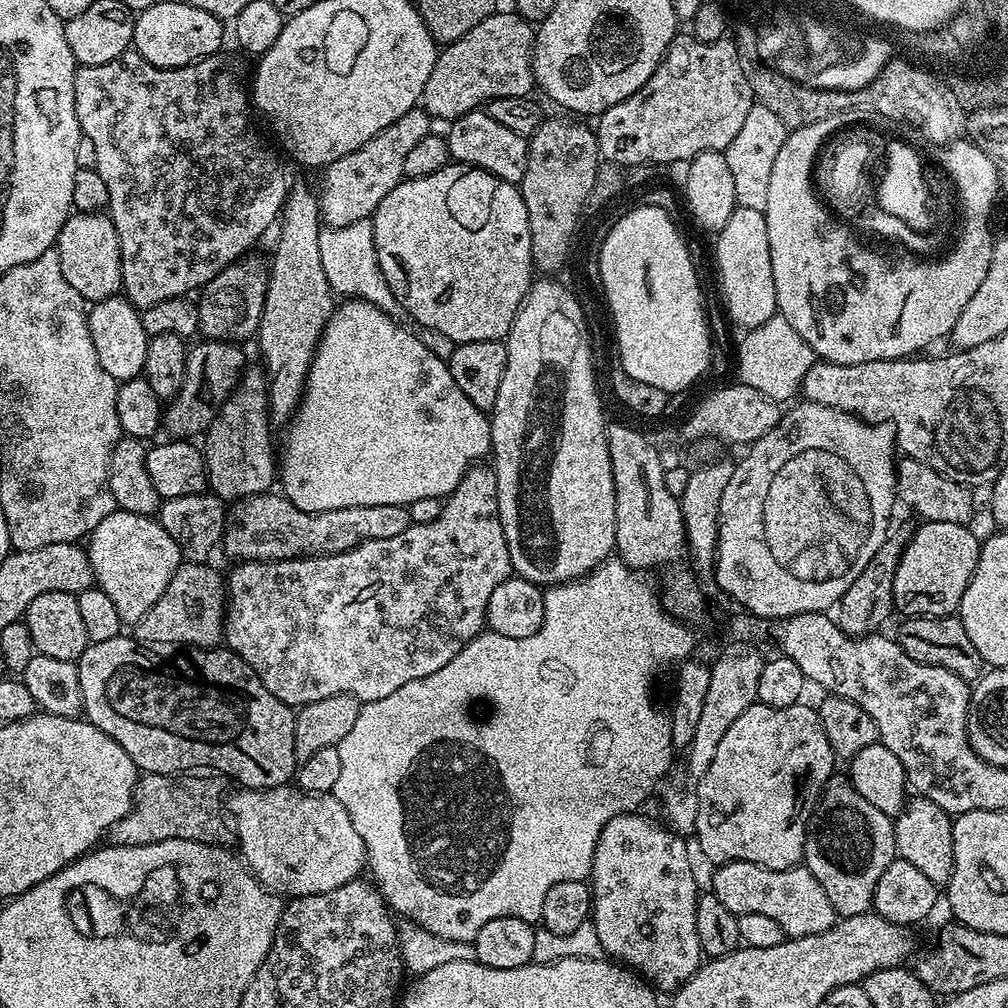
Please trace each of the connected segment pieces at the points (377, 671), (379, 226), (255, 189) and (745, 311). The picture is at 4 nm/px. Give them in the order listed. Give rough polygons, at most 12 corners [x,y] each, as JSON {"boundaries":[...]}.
{"boundaries":[[[496,474],[432,524],[226,576],[283,704],[442,670],[513,575]],[[450,162],[372,211],[420,328],[504,340],[532,287],[519,187]],[[219,59],[80,66],[125,299],[185,297],[290,180]],[[764,213],[715,233],[723,311],[741,330],[778,312]]]}

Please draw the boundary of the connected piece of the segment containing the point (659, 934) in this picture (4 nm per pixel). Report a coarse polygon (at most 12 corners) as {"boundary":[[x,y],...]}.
{"boundary":[[640,815],[598,838],[605,957],[671,994],[700,969],[685,837]]}

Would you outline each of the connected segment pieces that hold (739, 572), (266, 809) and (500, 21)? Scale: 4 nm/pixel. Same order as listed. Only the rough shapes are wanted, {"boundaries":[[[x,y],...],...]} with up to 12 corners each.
{"boundaries":[[[809,400],[738,460],[716,584],[839,605],[890,534],[896,433]],[[299,786],[227,797],[239,855],[281,898],[357,879],[346,806]],[[497,10],[439,49],[420,104],[451,122],[533,91],[533,25]]]}

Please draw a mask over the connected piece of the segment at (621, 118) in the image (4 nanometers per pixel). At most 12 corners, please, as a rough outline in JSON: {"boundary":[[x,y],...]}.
{"boundary":[[677,35],[600,113],[610,163],[728,148],[754,103],[730,40]]}

